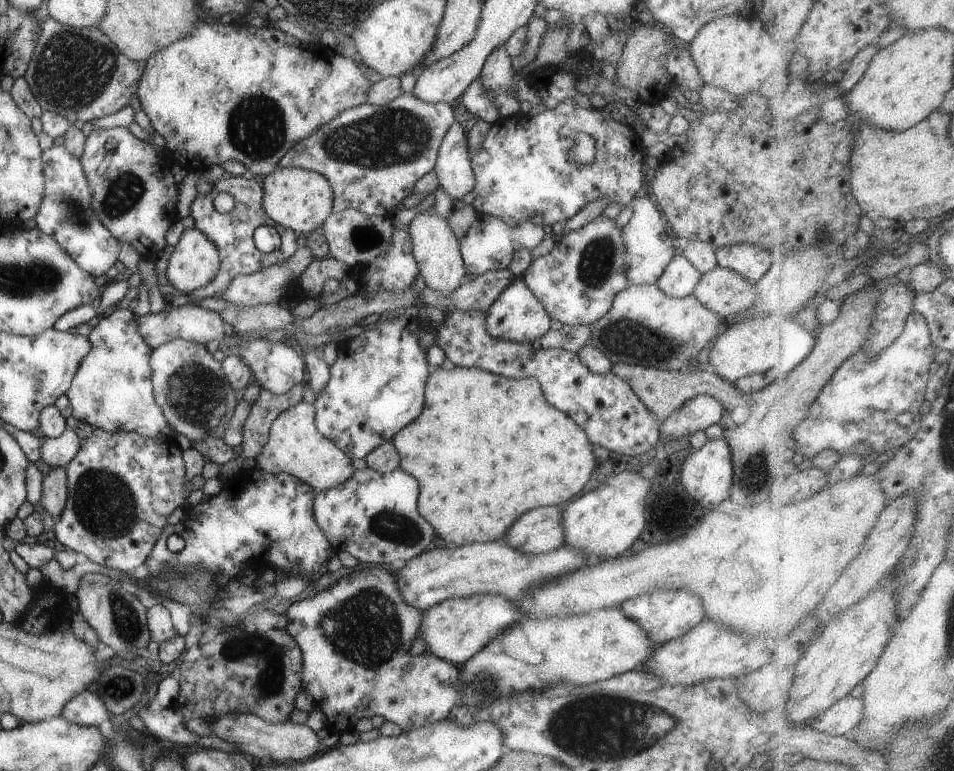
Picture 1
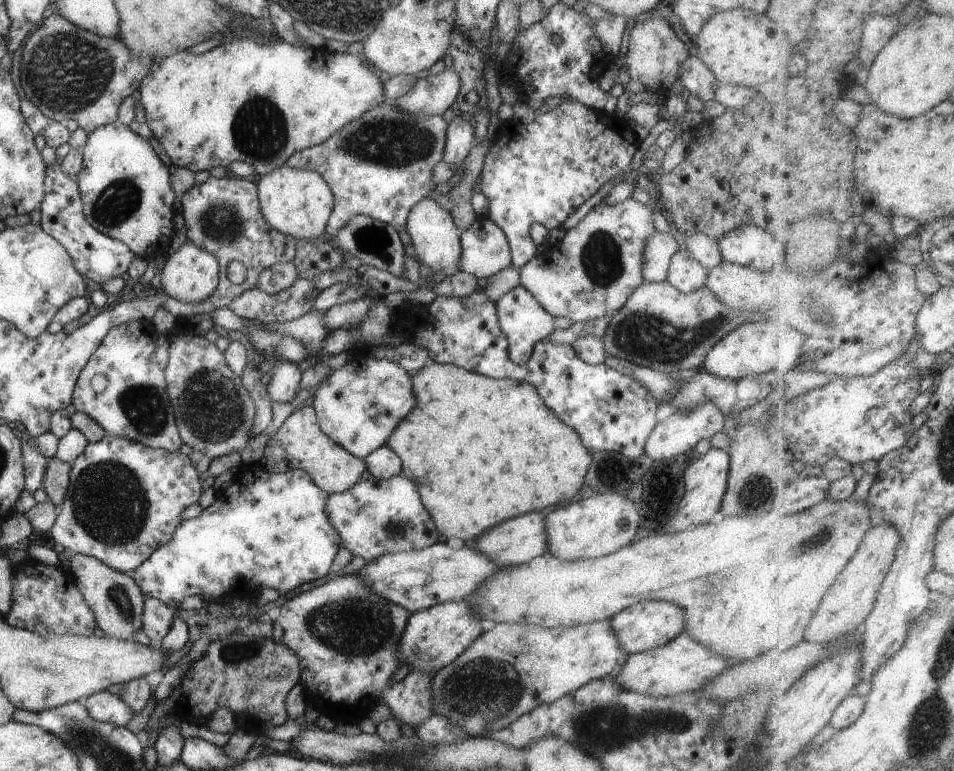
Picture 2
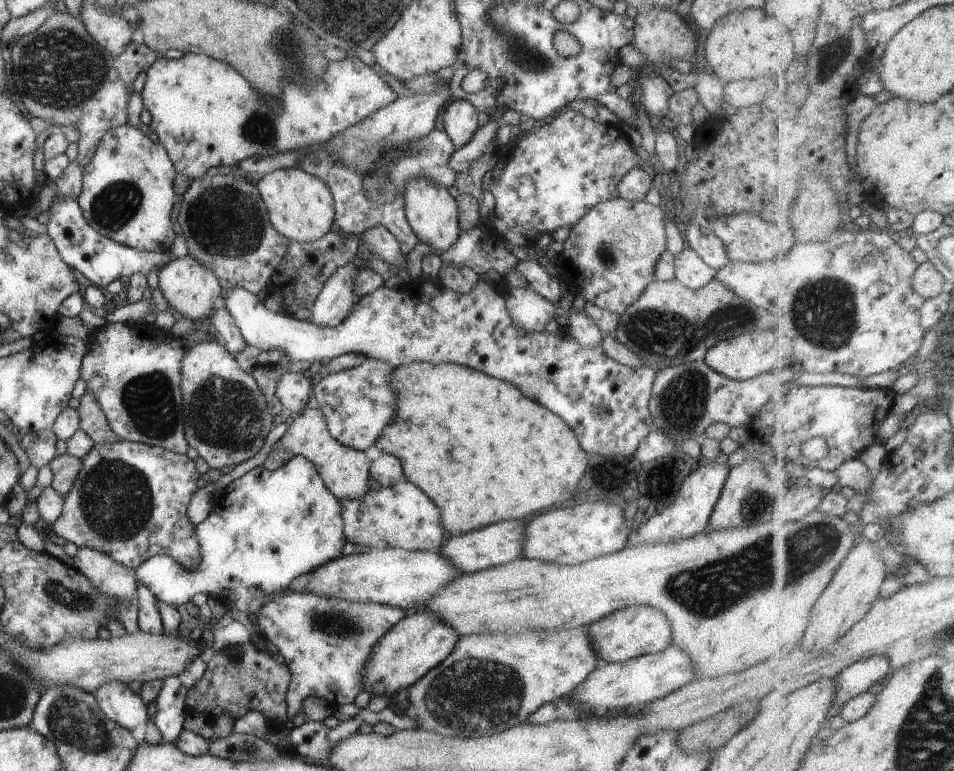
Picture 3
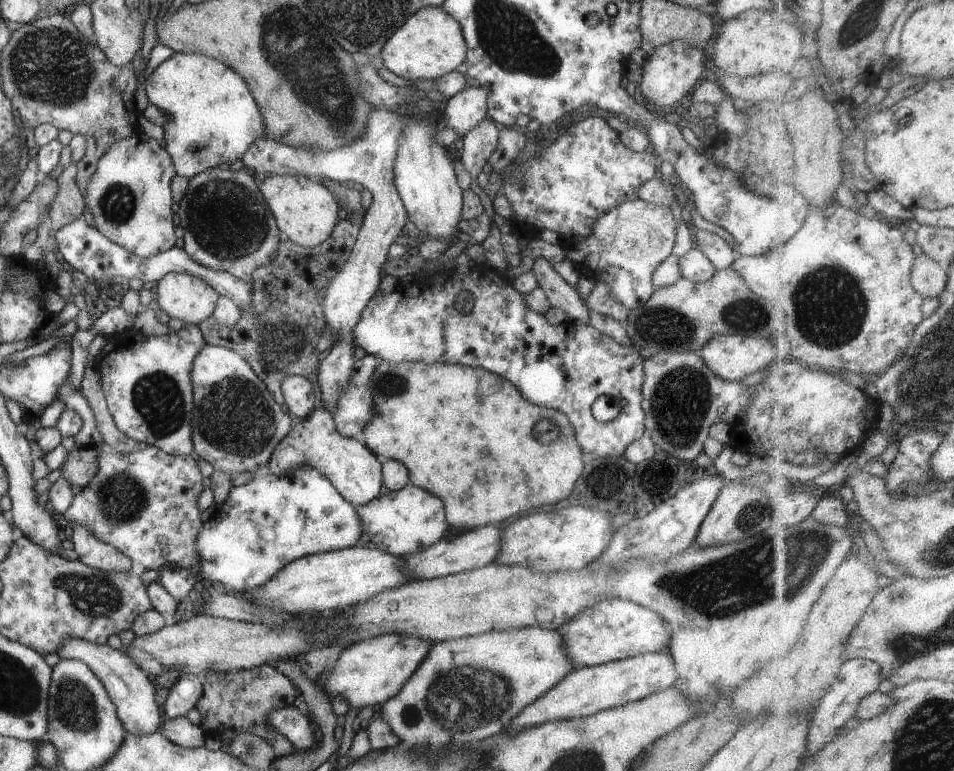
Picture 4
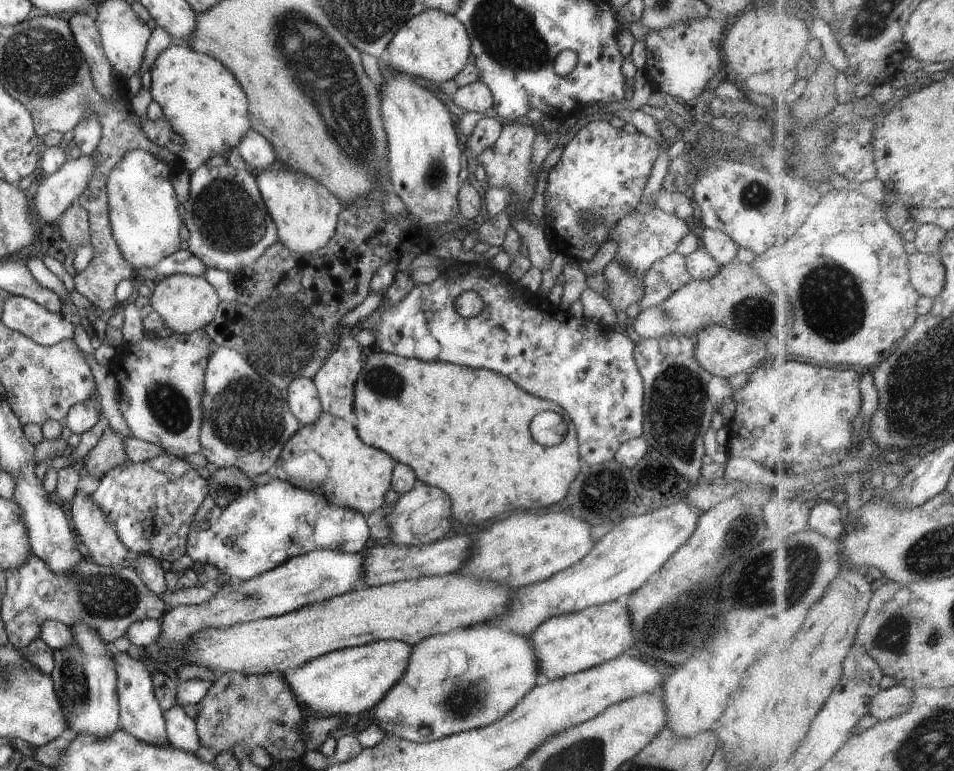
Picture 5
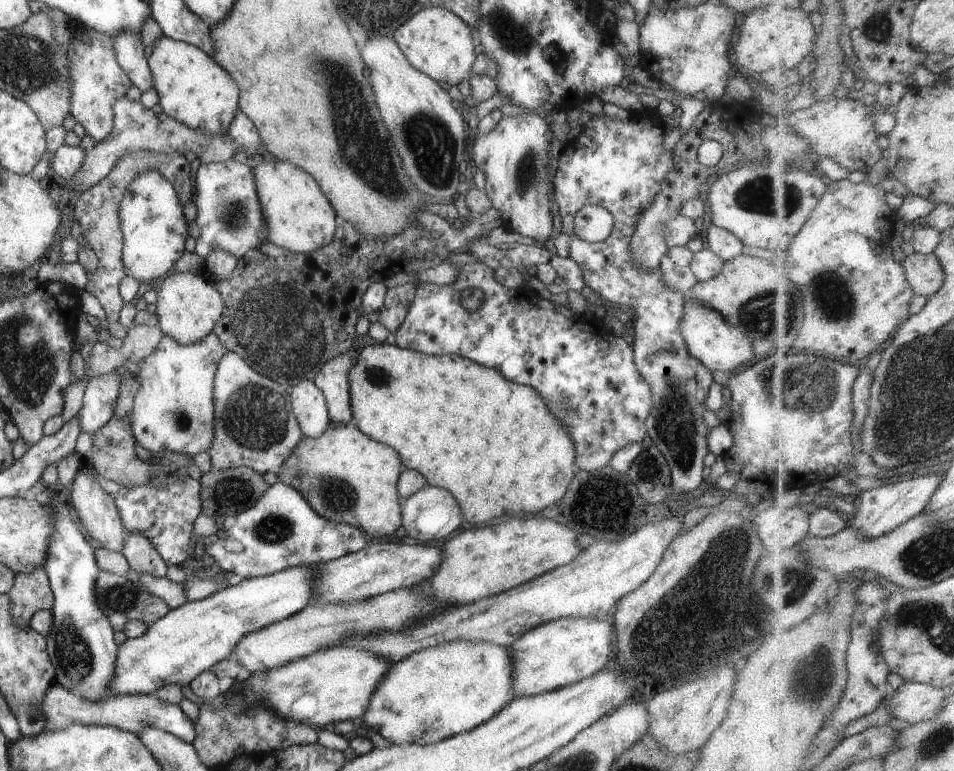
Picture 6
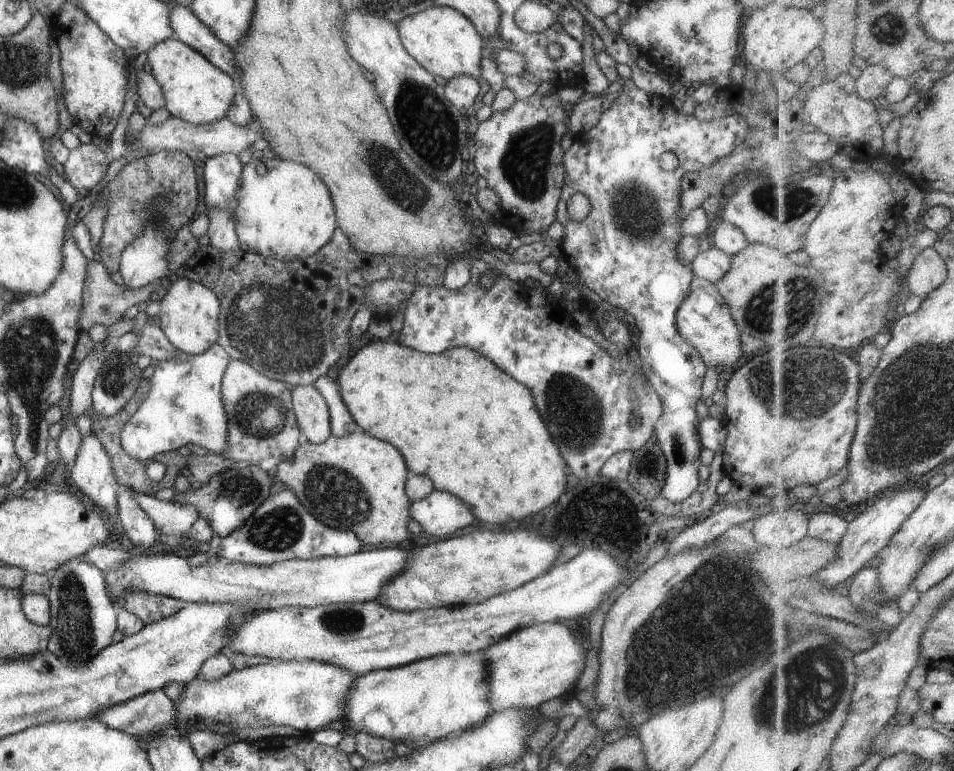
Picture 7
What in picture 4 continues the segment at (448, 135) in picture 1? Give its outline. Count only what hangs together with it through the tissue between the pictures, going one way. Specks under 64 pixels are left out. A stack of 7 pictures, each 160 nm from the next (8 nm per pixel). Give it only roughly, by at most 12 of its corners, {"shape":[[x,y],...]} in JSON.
{"shape":[[464,87],[446,100],[446,126],[461,137],[487,118],[487,90]]}

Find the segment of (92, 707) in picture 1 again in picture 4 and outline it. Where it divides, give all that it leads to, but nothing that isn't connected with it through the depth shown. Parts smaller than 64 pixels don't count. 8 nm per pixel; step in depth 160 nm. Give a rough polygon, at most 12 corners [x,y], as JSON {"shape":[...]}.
{"shape":[[65,639],[55,653],[89,666],[126,733],[159,732],[156,688],[129,655]]}

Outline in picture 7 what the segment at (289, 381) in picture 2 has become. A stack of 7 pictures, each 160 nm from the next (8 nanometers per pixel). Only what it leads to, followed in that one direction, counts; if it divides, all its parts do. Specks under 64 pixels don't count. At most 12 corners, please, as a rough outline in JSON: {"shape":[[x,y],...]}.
{"shape":[[311,385],[290,388],[298,429],[310,443],[330,435],[325,399]]}

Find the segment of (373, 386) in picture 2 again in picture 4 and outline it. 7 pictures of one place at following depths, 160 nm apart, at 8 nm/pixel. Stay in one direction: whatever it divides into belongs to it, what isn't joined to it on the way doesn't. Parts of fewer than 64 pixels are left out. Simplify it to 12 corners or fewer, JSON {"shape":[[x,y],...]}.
{"shape":[[355,361],[350,381],[338,393],[332,419],[352,437],[372,415],[368,382],[379,362]]}

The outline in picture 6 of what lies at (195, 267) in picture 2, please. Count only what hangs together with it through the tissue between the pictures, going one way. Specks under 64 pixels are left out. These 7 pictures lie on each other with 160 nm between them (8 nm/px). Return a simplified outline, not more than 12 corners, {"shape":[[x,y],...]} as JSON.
{"shape":[[169,274],[156,292],[163,335],[186,345],[212,332],[223,308],[204,275]]}

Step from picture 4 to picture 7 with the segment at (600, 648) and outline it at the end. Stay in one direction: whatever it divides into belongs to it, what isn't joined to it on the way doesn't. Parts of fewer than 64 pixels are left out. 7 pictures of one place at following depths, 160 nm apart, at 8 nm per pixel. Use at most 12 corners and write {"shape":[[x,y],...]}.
{"shape":[[535,623],[481,652],[493,713],[574,688],[574,625]]}

